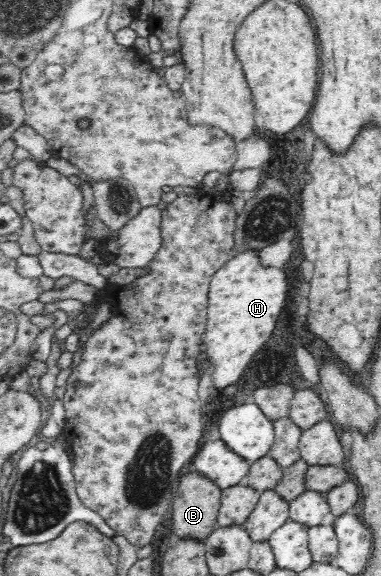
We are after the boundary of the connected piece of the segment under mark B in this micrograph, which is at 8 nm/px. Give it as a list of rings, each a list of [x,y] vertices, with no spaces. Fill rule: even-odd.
[[[191,470],[187,475],[183,475],[183,478],[179,478],[178,487],[179,490],[175,492],[175,498],[172,498],[171,501],[172,531],[180,540],[196,540],[204,543],[218,527],[217,516],[222,490],[216,488],[207,478],[197,475]]]

